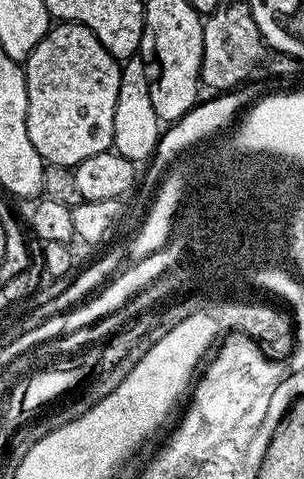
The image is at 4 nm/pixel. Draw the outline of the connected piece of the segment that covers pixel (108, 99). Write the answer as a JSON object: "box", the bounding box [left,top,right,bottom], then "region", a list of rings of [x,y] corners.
{"box":[23,22,121,169],"region":[[[58,22],[23,61],[27,85],[27,133],[46,164],[72,169],[113,146],[115,97],[121,67],[82,23]]]}

